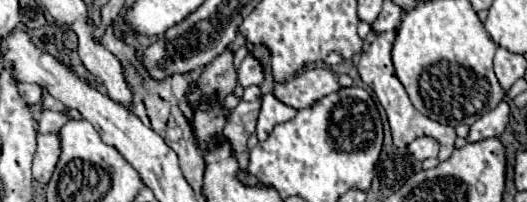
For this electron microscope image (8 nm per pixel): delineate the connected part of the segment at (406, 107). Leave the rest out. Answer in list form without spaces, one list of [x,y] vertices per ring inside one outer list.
[[[387,32],[387,34],[379,34],[371,46],[361,54],[361,60],[359,60],[359,76],[361,80],[375,92],[377,100],[381,102],[381,106],[385,108],[387,112],[387,118],[389,118],[389,126],[391,126],[391,134],[393,134],[393,142],[395,146],[399,148],[405,148],[407,144],[411,144],[411,138],[417,138],[417,136],[433,136],[437,138],[440,144],[440,150],[438,154],[438,160],[443,162],[451,156],[451,152],[455,150],[455,128],[451,126],[443,126],[439,122],[433,122],[433,120],[427,120],[427,116],[419,116],[419,112],[415,112],[403,84],[399,84],[399,78],[395,76],[395,70],[393,70],[393,64],[391,64],[391,48],[393,48],[393,40],[395,40],[395,32]]]

